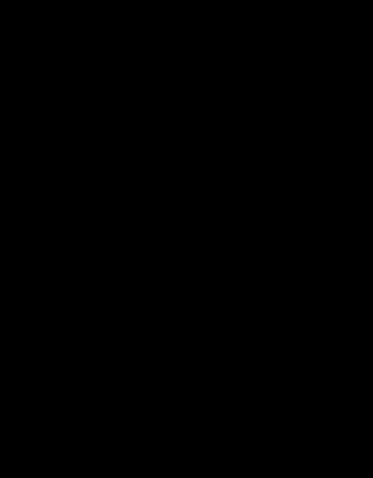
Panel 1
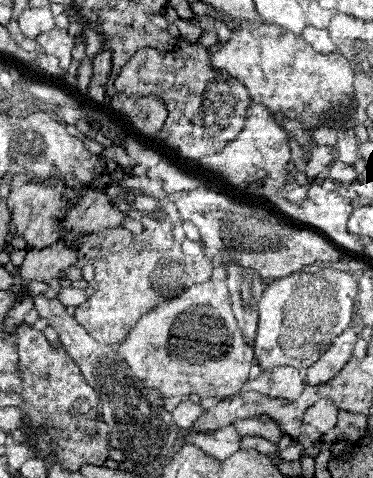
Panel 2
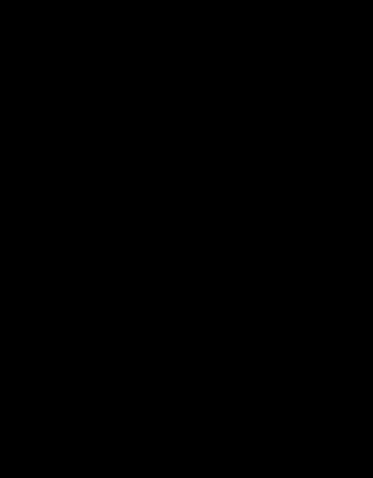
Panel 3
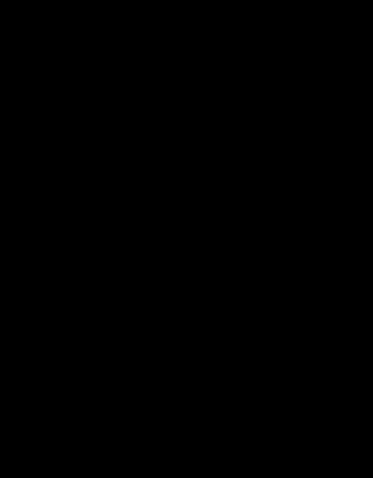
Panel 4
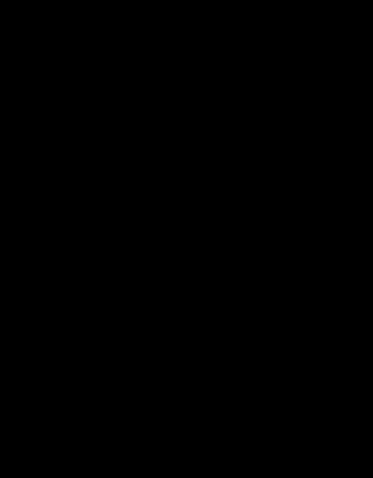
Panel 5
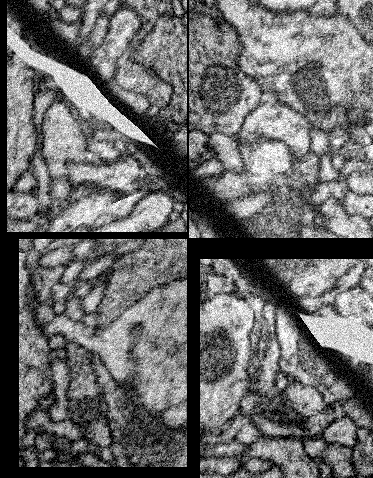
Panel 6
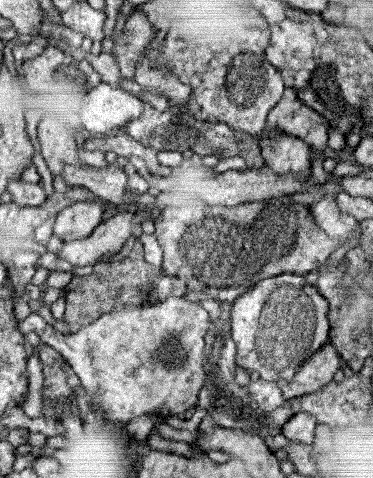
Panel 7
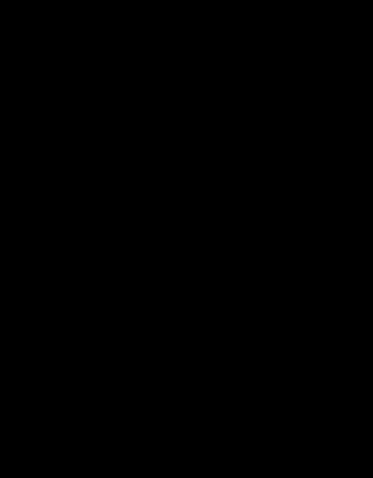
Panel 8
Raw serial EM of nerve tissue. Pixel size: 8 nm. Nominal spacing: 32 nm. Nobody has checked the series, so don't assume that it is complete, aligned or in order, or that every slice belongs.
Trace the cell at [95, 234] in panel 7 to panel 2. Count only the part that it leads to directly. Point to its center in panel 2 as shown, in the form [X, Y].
[40, 266]

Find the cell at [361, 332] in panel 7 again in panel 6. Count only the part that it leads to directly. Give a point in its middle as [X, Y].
[366, 319]

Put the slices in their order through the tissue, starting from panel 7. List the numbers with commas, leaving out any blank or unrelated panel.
7, 6, 2

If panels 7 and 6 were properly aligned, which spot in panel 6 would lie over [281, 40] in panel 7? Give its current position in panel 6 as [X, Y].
[257, 50]

